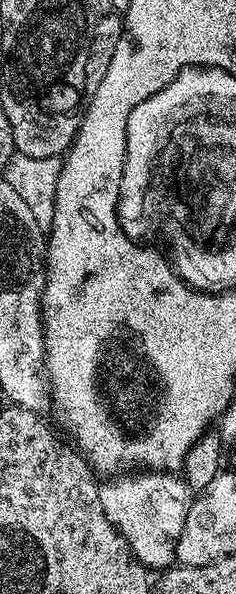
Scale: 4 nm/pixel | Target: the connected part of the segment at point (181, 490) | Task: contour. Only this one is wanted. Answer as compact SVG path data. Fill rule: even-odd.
M124 473L100 483L106 517L126 537L134 557L149 569L167 569L176 563L176 542L193 498L187 483L176 473Z

